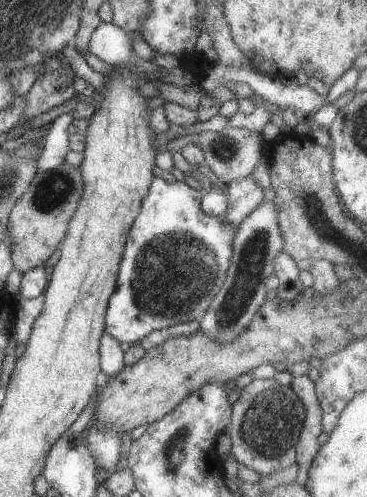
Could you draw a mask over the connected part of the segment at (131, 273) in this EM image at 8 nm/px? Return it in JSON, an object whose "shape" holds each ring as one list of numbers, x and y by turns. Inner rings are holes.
{"shape":[[154,176,150,180,140,211,130,226,122,250,115,290,109,295,104,314,104,332,118,342,138,343,152,330,199,320,223,284,236,230,227,224,223,215,209,216,201,210,203,193,191,189,183,181,167,183]]}

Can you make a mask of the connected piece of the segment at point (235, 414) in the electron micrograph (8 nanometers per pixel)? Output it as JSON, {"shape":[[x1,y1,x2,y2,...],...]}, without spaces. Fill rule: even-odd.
{"shape":[[272,378,253,379,240,390,237,400,232,404,228,426,225,428,230,436,230,454,233,455,234,461,254,470,262,477,275,470,293,467,296,457,294,446,300,435,305,414,303,403,288,386,277,384]]}

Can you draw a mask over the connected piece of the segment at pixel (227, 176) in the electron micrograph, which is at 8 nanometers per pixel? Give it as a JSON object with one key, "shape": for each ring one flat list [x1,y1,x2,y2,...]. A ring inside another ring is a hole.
{"shape":[[225,126,218,132,201,131,197,134,198,145,201,147,204,164,225,185,231,181,251,175,259,158,264,155,264,142,260,133,248,130,244,127]]}

